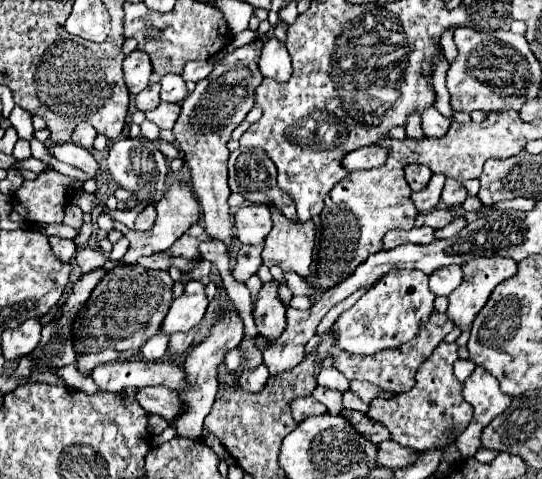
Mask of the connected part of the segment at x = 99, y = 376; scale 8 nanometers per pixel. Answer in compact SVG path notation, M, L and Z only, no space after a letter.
M117 360L99 364L91 376L105 392L121 392L129 386L143 388L149 384L165 384L171 390L185 386L185 372L181 372L181 366L151 360Z

